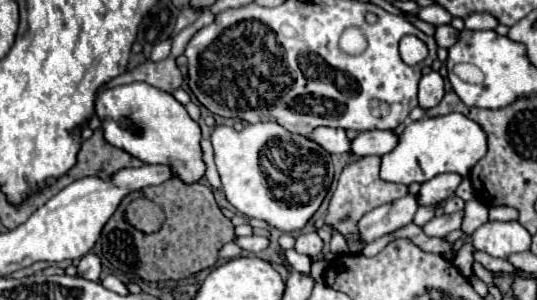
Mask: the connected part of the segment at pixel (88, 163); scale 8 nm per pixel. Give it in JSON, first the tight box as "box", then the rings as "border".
{"box":[56,129,144,183],"border":[[[98,129],[98,131],[94,131],[94,135],[90,139],[86,139],[82,143],[72,171],[66,173],[64,177],[60,177],[56,183],[72,183],[74,179],[80,179],[80,177],[108,179],[110,175],[114,175],[116,171],[120,171],[124,167],[142,167],[142,165],[144,163],[140,159],[106,143]]]}

